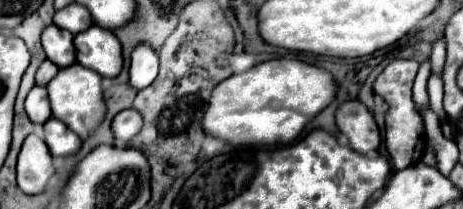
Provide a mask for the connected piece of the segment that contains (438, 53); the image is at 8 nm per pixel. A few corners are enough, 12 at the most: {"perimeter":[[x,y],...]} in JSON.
{"perimeter":[[445,39],[433,43],[433,71],[443,71]]}

